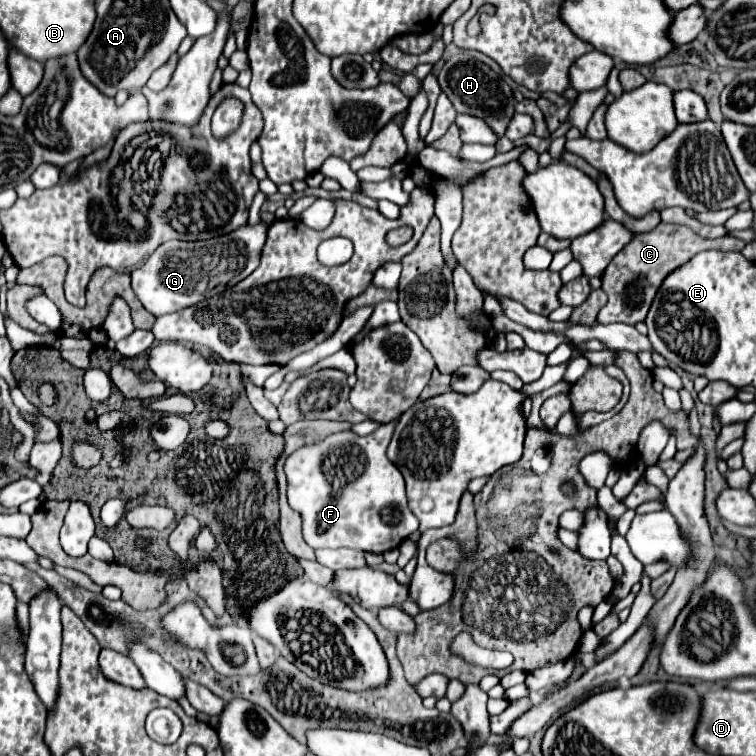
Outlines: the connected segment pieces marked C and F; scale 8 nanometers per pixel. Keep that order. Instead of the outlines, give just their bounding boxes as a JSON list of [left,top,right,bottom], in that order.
[[597,223,745,325],[287,419,419,553]]

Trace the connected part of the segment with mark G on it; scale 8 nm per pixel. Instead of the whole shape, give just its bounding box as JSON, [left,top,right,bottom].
[131,220,268,315]

